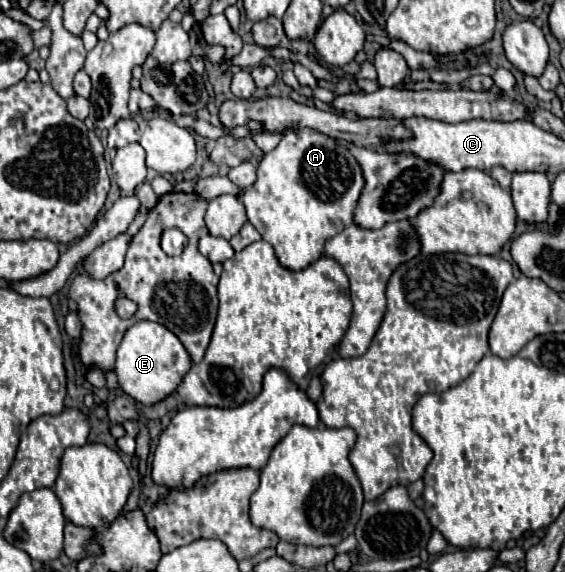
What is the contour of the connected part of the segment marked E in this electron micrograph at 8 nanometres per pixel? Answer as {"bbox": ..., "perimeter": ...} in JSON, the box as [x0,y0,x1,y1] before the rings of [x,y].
{"bbox":[115,321,191,405],"perimeter":[[[137,321],[135,325],[131,325],[117,349],[115,373],[119,379],[119,387],[143,405],[153,405],[175,391],[189,369],[191,357],[181,341],[167,327],[153,321]]]}

